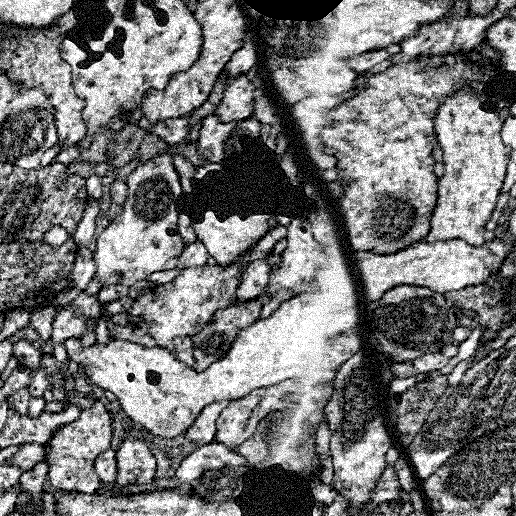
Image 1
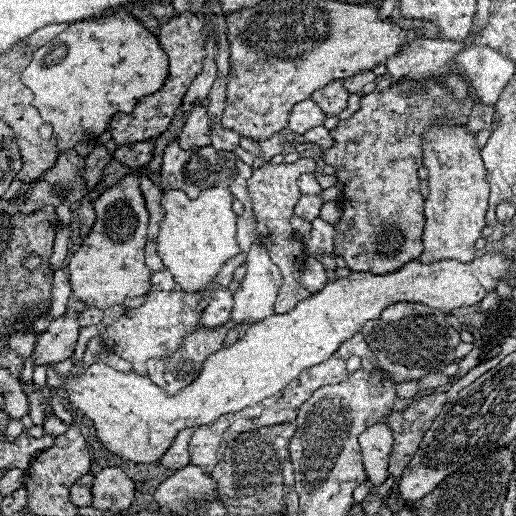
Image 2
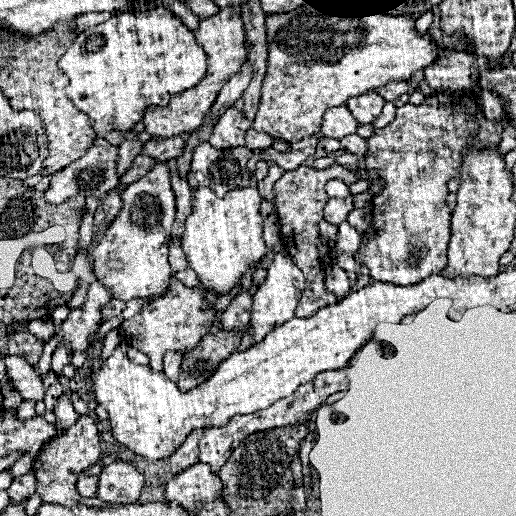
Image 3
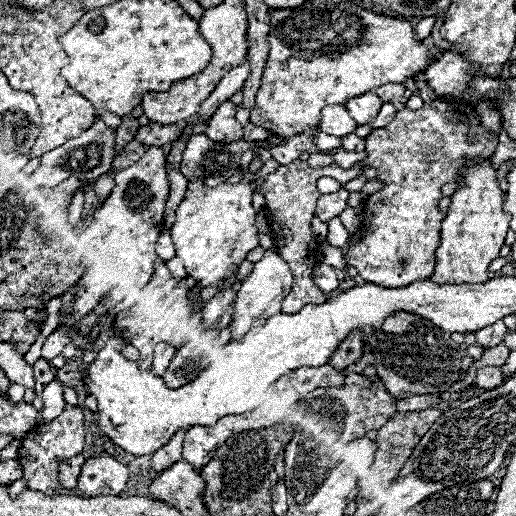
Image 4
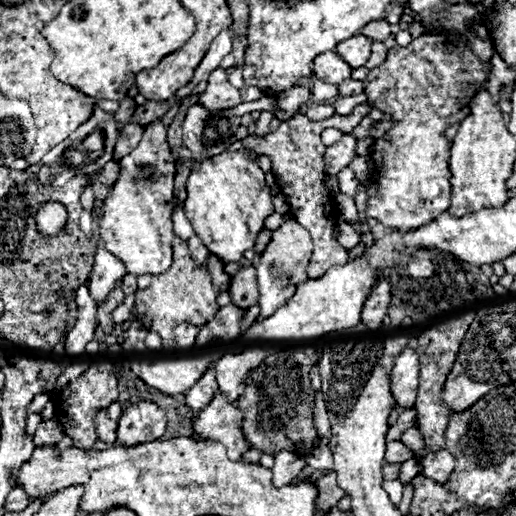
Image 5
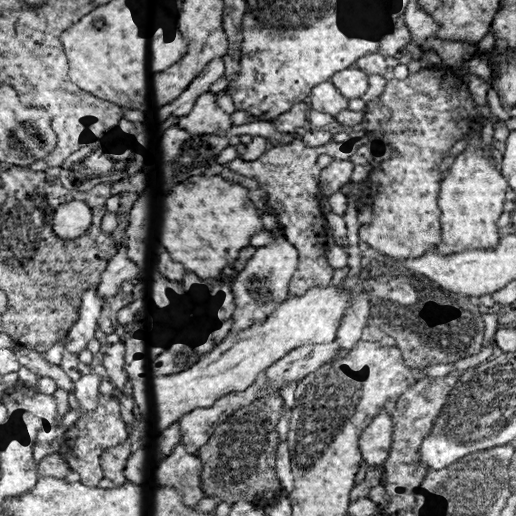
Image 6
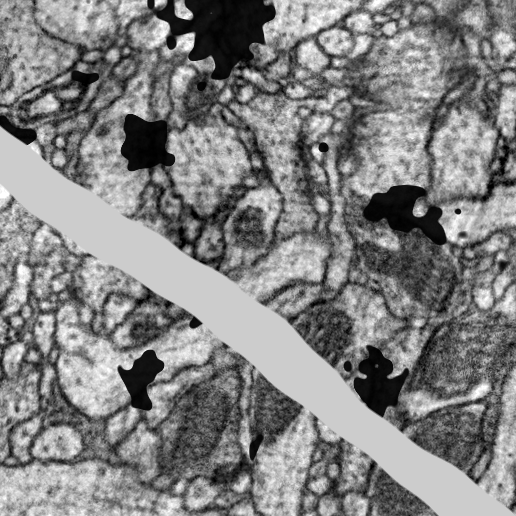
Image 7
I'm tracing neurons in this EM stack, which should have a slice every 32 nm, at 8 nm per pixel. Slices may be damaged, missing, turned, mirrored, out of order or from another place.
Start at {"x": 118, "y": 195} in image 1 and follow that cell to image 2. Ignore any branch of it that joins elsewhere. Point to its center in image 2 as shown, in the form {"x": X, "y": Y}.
{"x": 87, "y": 215}

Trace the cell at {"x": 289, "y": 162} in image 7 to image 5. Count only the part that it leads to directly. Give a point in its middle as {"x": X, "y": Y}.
{"x": 295, "y": 151}

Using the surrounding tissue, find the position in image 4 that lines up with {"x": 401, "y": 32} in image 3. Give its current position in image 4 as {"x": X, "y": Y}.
{"x": 403, "y": 33}

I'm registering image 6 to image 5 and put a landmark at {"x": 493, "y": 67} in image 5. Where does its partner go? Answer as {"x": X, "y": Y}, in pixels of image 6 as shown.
{"x": 489, "y": 103}

